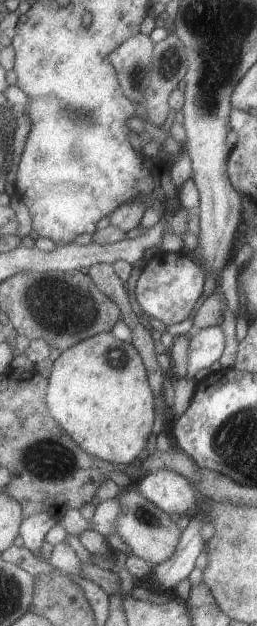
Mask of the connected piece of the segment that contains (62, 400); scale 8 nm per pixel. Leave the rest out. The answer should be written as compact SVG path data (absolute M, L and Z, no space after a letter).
M103 332L62 351L53 362L45 401L51 417L93 457L116 465L134 463L147 445L154 426L155 396L147 370L136 347Z

